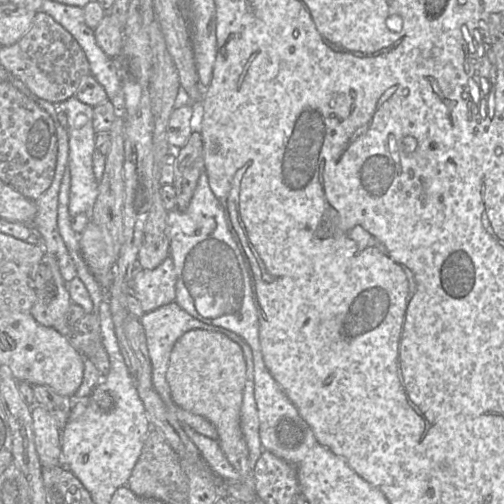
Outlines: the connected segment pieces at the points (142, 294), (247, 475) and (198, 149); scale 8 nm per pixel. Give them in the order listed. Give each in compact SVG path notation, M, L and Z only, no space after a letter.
M169 256L155 269L140 269L129 281L128 294L134 295L147 313L175 301L176 273Z
M222 328L221 332L192 329L184 333L174 344L170 354L166 380L174 403L193 414L210 421L218 433L219 445L227 460L240 474L242 482L254 488L253 470L249 468L248 449L240 427L240 405L248 376L248 367L253 369L252 351L237 334Z
M193 131L175 159L176 210L184 211L188 207L202 171L205 171L203 141L200 131Z

